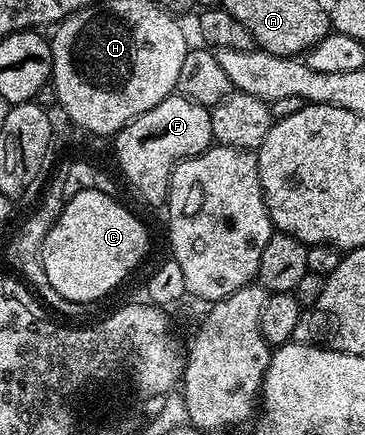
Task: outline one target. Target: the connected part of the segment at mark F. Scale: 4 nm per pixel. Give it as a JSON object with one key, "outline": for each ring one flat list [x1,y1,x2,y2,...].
{"outline":[[175,94,164,102,152,106,152,110,140,114,130,124,125,124,122,131,113,137,112,143,114,143,114,156,118,159,118,168,126,175,127,182,148,203,162,206,165,205,170,194,170,175,174,173,175,166,188,156,199,156,201,152,211,147,213,140,210,109]]}

